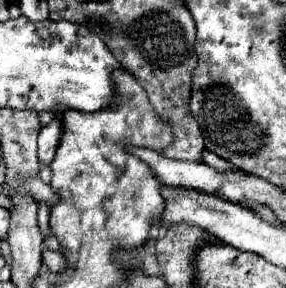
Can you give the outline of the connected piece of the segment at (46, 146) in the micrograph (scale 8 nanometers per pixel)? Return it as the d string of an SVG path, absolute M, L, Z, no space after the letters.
M54 118L48 126L44 126L40 130L38 136L38 158L42 164L50 164L54 160L56 148L60 144L60 136L62 136L62 120Z

